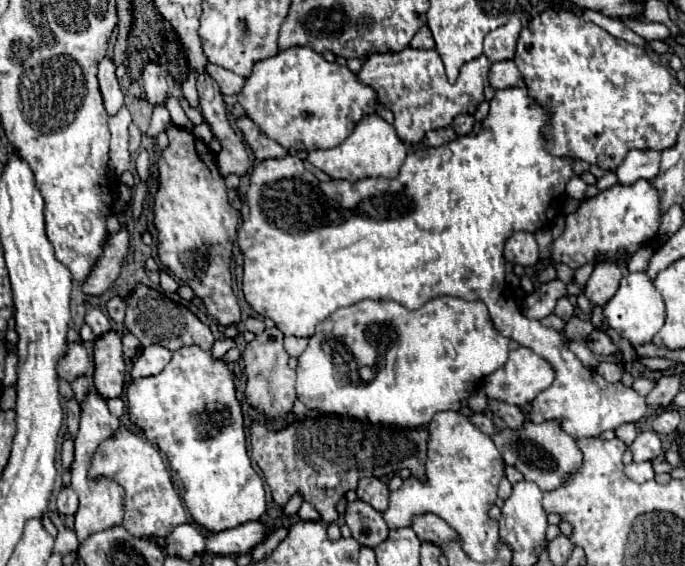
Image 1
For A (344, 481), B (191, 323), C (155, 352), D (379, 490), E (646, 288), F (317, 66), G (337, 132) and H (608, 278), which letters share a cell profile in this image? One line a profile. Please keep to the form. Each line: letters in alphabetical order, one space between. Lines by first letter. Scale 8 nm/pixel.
A
B
C
D
E
F G
H

